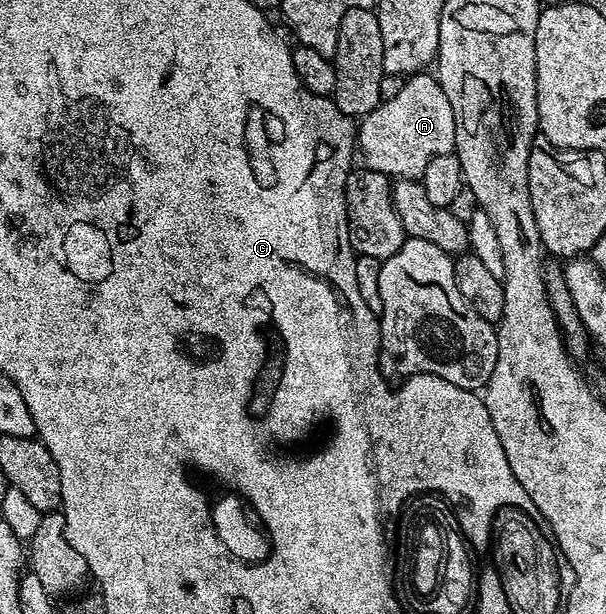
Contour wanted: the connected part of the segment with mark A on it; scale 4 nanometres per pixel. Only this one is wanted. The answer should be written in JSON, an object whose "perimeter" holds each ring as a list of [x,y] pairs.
{"perimeter":[[[415,73],[405,80],[406,83],[394,96],[383,98],[372,113],[361,116],[356,127],[356,147],[360,159],[365,166],[371,167],[385,175],[399,179],[421,180],[428,161],[437,155],[449,155],[454,151],[456,141],[456,121],[452,113],[452,105],[448,105],[448,97],[444,97],[444,89],[437,78],[430,73]]]}

